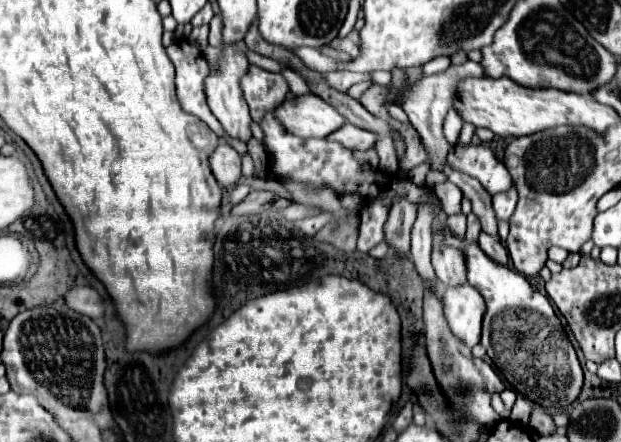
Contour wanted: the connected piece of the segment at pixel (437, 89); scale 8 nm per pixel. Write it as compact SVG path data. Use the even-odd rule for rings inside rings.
M467 60L463 66L449 66L449 70L441 72L441 74L421 78L415 84L405 86L405 90L397 98L399 106L409 116L409 122L415 126L423 144L431 152L431 160L433 160L431 168L437 168L437 170L441 170L445 156L449 152L449 144L447 144L441 128L443 128L443 120L451 108L451 86L453 86L455 78L459 78L459 76L485 76L485 68L481 68L479 62L471 62L471 60Z

